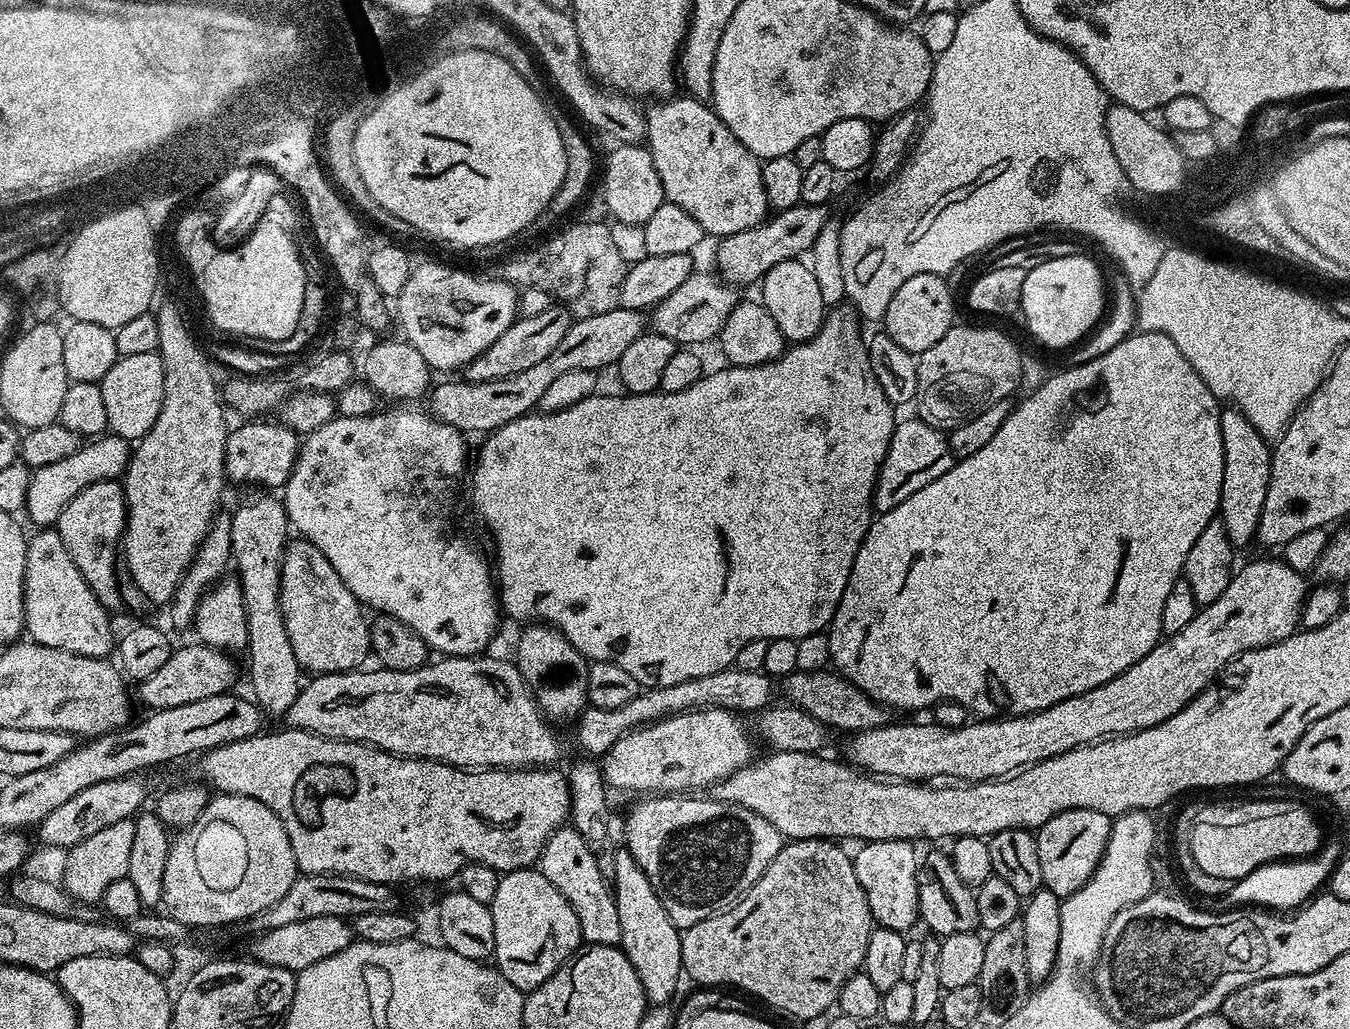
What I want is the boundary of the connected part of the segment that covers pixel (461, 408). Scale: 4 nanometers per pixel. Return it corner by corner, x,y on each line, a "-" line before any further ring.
619,307
606,314
594,314
594,318
573,319
570,330
566,330
566,338
562,338
557,348
547,358
542,358
542,362
530,366
530,370
522,370
522,374
510,374
508,378
494,378
490,382
474,382
463,378
444,380
437,388
435,385
431,389
427,407
436,419
454,426
459,432
496,432
511,420
529,415
539,405
542,394
546,394
548,387
561,374
570,374
570,370
596,372
607,364
619,365
630,342
644,335
645,331
645,313
634,308

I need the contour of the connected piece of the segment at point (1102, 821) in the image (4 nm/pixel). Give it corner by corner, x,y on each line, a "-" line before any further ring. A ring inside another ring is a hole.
1066,810
1058,813
1050,822
1046,822
1035,833
1038,846
1038,863
1042,865
1042,885
1063,898
1074,894
1094,874
1104,856
1108,839
1112,833
1113,817
1098,814
1098,810

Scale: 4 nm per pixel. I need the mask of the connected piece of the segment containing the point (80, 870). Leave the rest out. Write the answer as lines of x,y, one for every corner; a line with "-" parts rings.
135,819
114,822
114,826
106,826
106,830
98,830
98,834
90,834
90,838
67,849
62,887
73,899
89,906
95,905
95,900
96,903
103,901
110,882
118,882
127,877
135,825

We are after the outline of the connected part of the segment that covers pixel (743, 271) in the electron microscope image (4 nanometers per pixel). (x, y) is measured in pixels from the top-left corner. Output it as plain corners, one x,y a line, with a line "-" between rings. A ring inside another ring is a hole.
822,204
794,205
793,208
779,209
775,214
769,215
764,223
754,226
750,230
738,230
738,234
719,237
716,248
716,268
721,280
725,284
741,286
763,280
766,273
778,262
795,260
811,253
814,238
818,238
822,226
830,223
829,209

